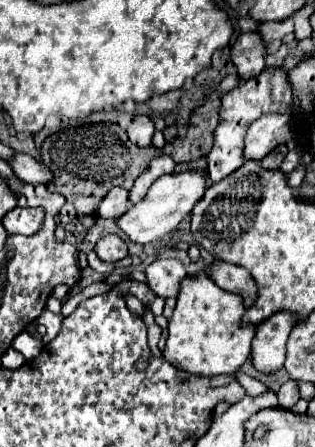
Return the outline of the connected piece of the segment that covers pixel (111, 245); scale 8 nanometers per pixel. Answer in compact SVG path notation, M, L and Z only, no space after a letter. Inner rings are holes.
M105 235L97 241L95 253L99 255L99 259L113 263L113 261L125 259L129 251L127 251L127 243L119 235Z

